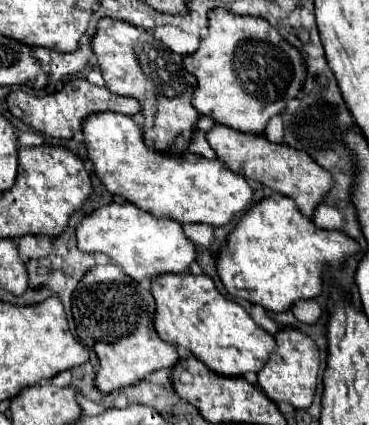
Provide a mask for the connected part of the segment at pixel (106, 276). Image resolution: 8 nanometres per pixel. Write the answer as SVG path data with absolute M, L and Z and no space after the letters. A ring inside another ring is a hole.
M117 264L93 266L85 272L73 292L71 312L77 338L91 346L99 358L95 386L105 394L131 386L149 372L173 368L179 360L175 346L163 342L153 328L155 300L149 282L133 282Z

